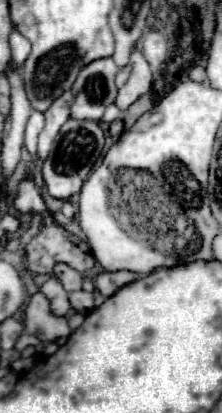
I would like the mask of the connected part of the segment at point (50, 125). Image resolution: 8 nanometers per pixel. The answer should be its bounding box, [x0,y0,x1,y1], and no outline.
[38,90,74,160]

